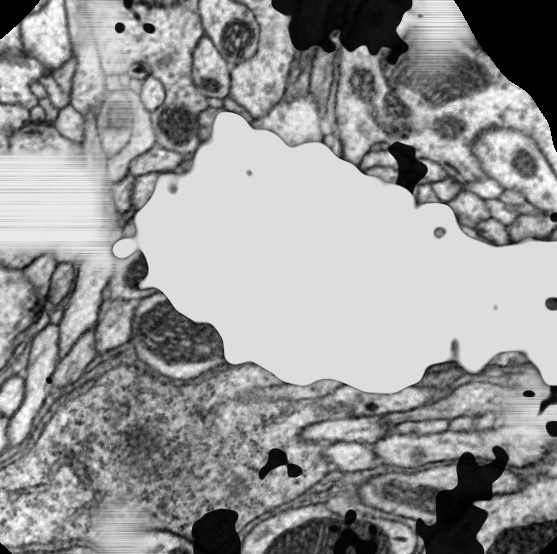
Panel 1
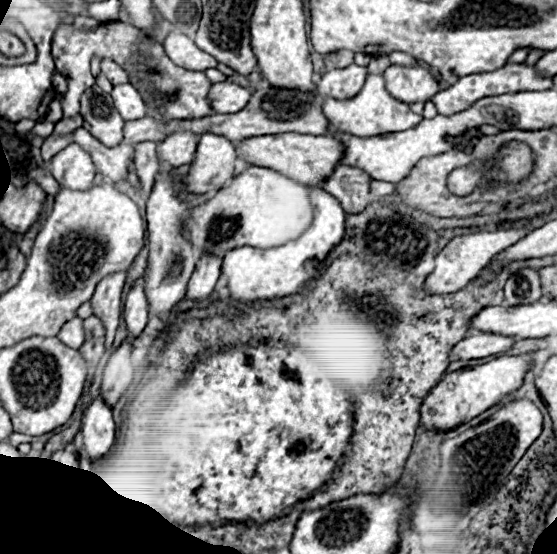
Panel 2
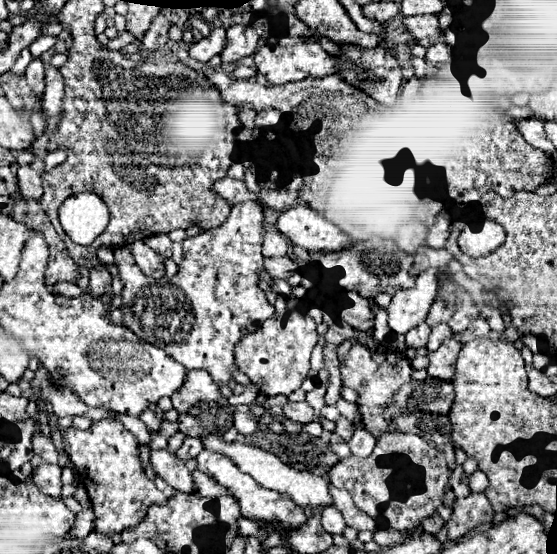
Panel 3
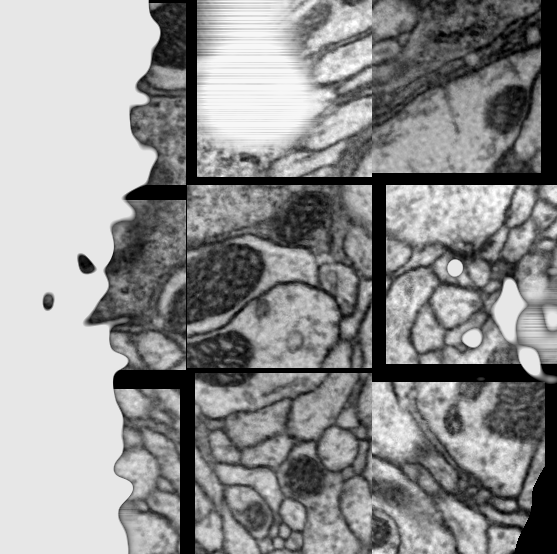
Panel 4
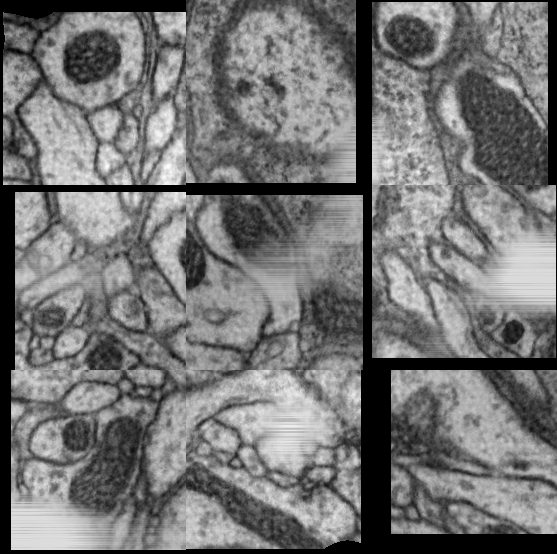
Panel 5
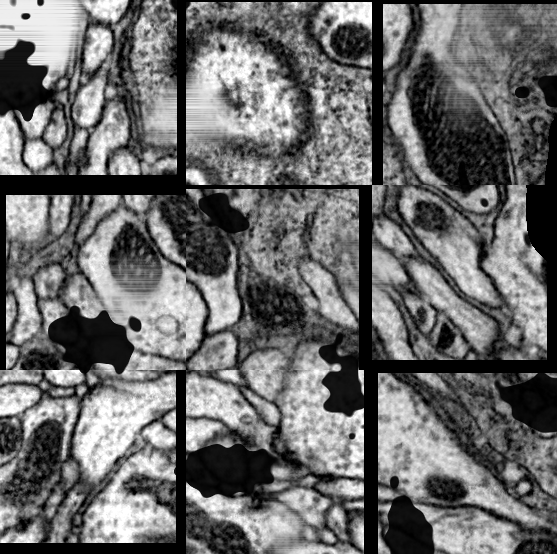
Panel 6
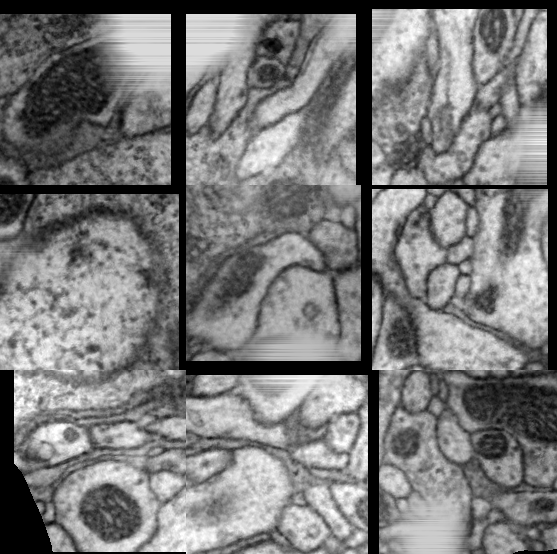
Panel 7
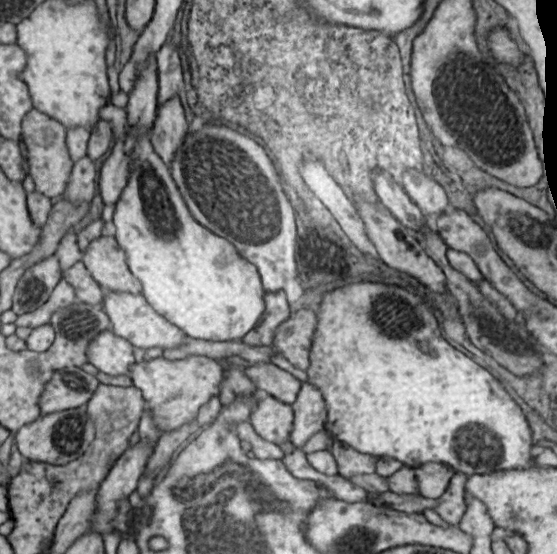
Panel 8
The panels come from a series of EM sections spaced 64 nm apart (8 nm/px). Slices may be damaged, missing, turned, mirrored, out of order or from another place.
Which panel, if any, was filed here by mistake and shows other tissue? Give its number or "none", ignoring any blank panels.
3

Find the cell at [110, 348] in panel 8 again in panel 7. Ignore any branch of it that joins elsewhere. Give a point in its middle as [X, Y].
[416, 394]

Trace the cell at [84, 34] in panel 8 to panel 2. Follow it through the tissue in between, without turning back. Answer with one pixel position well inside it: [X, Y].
[40, 381]

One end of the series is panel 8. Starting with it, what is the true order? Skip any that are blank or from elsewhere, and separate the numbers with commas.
8, 1, 4, 6, 5, 7, 2

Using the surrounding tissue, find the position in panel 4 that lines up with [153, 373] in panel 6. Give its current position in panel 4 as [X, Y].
[362, 357]

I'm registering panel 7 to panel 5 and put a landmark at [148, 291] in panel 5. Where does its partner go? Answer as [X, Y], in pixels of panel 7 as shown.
[316, 421]

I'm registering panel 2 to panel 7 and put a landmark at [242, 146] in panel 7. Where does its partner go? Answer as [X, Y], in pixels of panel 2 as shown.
[443, 301]

